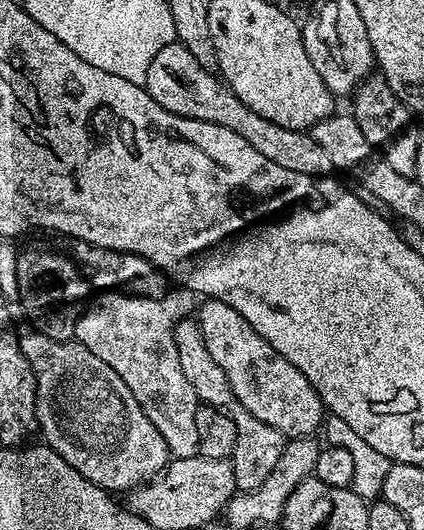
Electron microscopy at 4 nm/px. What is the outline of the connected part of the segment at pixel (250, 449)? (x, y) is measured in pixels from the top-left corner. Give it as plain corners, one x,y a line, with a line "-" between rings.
187,318
174,328
176,338
176,354
180,354
180,368
184,370
184,378
192,382
192,390
198,396
199,401
232,418
236,426
236,446
232,453
234,465
234,477
236,478
236,489
238,492
251,492
276,470
276,462
280,462
280,454
284,454
284,446
287,437
280,434
280,430
272,430
272,426
264,426
260,418
252,418
248,410
232,394
232,386
228,386
228,374
220,370
220,366
213,360
212,354
208,354
208,346
204,346
204,334
200,334
197,319

